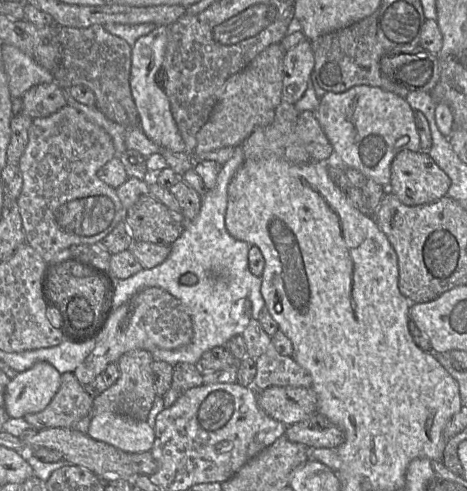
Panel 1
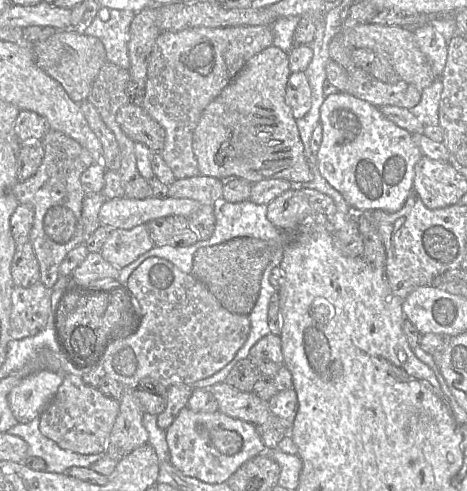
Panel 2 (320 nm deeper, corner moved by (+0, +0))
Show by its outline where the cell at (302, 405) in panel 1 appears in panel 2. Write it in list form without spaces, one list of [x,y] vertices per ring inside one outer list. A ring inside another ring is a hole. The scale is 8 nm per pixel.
[[[219,383],[209,388],[218,403],[218,411],[255,426],[267,421],[272,412],[267,401],[253,392],[242,392],[227,383]]]

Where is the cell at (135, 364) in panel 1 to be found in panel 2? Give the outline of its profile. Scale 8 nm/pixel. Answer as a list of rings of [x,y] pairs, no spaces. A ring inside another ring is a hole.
[[[125,389],[106,447],[105,454],[108,457],[119,462],[135,449],[148,443],[148,432],[143,426],[142,417],[143,412],[133,389]]]

